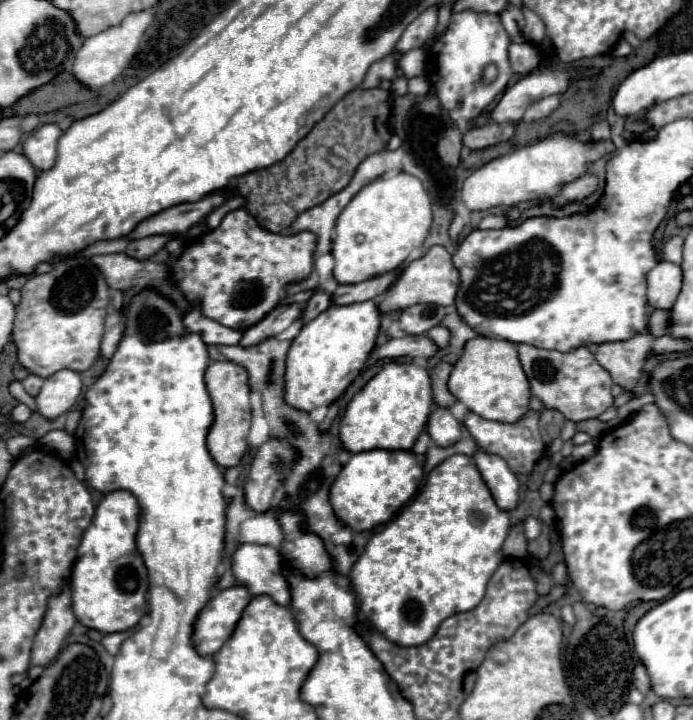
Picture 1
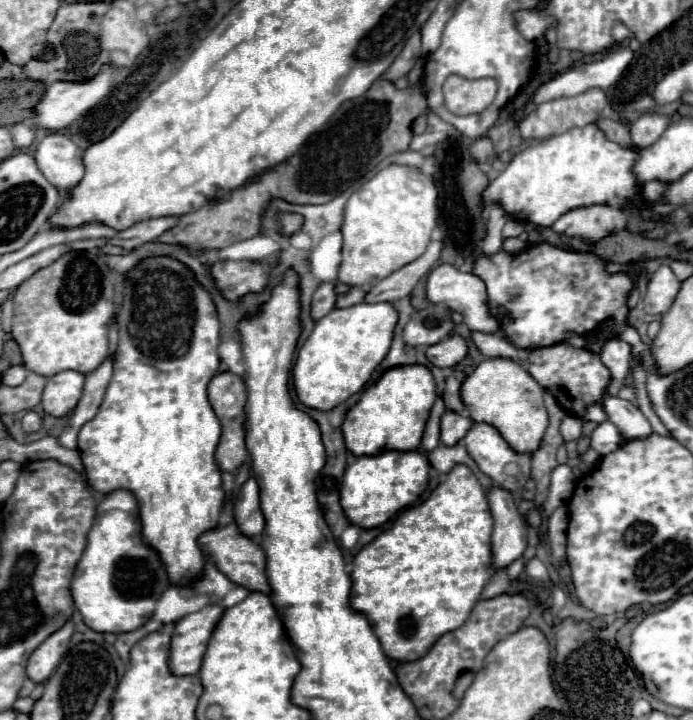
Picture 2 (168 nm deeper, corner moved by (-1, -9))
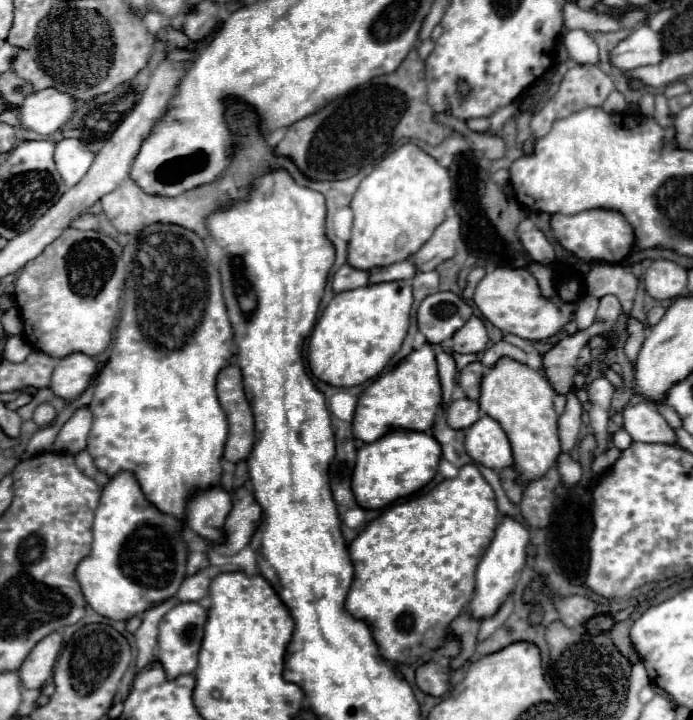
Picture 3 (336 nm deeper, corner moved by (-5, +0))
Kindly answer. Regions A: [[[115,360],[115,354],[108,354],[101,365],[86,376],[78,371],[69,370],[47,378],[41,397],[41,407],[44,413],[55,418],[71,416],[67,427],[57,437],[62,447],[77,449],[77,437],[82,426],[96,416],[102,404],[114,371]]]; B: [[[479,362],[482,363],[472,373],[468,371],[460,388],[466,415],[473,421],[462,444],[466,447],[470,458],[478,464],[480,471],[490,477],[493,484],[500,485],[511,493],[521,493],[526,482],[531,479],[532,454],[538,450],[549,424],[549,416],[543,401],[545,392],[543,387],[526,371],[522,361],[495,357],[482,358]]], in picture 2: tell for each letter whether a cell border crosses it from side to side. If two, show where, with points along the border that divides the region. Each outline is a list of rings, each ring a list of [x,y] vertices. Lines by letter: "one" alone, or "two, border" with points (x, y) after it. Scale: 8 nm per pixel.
A: two, border (85, 376), (82, 394), (70, 415)
B: two, border (473, 422), (481, 421), (491, 424), (515, 450), (531, 454)

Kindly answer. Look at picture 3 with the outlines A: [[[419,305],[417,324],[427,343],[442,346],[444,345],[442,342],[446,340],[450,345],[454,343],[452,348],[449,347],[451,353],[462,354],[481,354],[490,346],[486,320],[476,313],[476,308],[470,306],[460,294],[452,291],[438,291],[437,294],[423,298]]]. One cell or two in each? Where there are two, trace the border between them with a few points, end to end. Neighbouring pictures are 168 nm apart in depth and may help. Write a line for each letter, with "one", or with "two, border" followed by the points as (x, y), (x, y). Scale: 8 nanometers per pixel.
A: two, border (476, 313), (453, 334), (450, 341)

